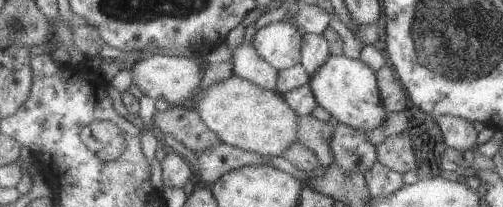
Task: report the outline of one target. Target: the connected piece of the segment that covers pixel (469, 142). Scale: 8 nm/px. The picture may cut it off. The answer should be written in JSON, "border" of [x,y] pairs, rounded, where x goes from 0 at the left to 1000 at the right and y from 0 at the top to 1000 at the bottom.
{"border":[[[875,556],[867,570],[885,691],[907,725],[930,725],[950,705],[950,628],[938,585],[907,556]]]}

